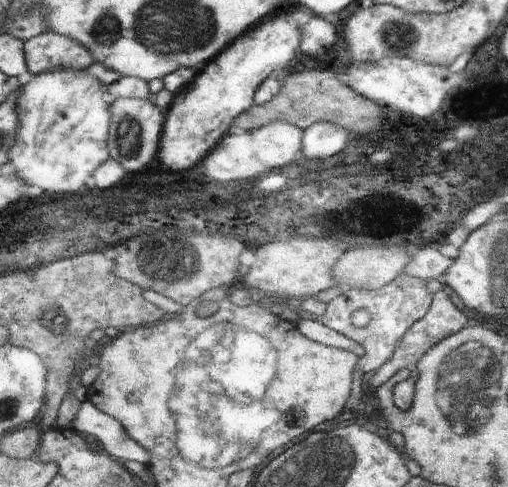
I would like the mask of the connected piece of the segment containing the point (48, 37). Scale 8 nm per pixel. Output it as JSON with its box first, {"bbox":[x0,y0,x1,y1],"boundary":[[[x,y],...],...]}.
{"bbox":[26,31,96,76],"boundary":[[[50,31],[29,40],[26,53],[31,76],[55,69],[82,71],[96,63],[93,53],[83,43]]]}

